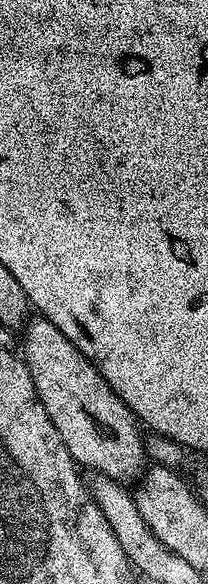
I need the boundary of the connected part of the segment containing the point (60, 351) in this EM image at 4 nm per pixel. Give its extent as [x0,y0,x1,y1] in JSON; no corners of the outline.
[21,318,148,482]

